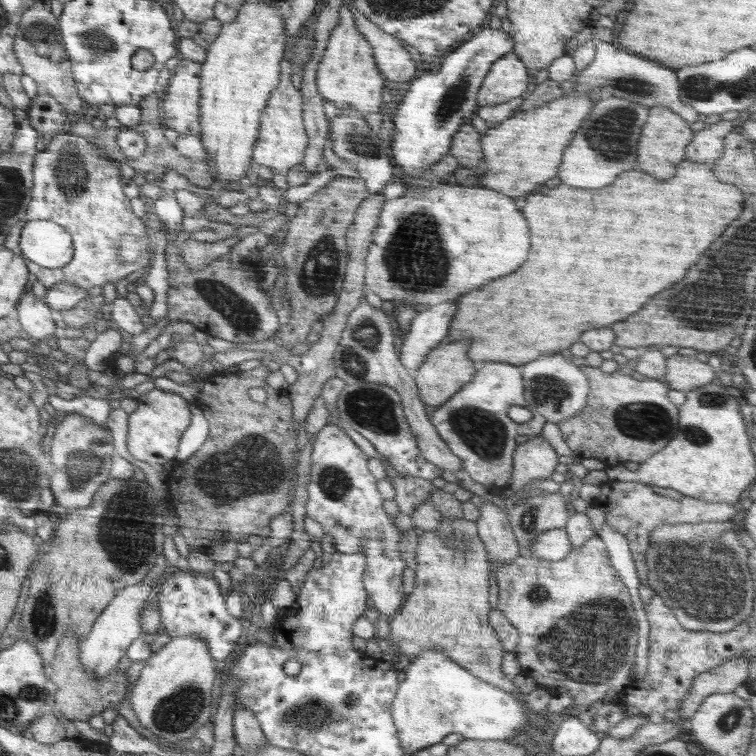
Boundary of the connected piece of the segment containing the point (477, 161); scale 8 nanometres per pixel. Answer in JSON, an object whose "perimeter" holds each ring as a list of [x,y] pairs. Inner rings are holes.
{"perimeter":[[[469,121],[456,132],[449,154],[456,158],[460,168],[476,169],[483,163],[484,153],[480,140],[481,135]]]}

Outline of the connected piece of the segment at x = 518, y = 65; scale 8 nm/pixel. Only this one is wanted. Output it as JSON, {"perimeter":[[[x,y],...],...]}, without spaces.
{"perimeter":[[[513,52],[504,55],[488,71],[479,88],[478,107],[494,106],[518,98],[528,86],[524,63]]]}

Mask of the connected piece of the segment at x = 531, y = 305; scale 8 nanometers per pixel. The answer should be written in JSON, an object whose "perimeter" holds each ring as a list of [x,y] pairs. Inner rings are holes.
{"perimeter":[[[688,161],[680,163],[676,175],[668,180],[656,180],[655,177],[640,170],[632,170],[632,172],[624,172],[624,176],[620,176],[620,180],[616,180],[616,186],[612,184],[612,188],[580,190],[580,188],[572,188],[572,186],[562,184],[554,190],[544,192],[544,194],[540,192],[540,194],[528,196],[528,202],[524,206],[524,216],[528,216],[528,220],[532,220],[532,260],[528,260],[528,264],[524,264],[524,268],[520,268],[520,272],[512,272],[512,276],[492,280],[492,284],[488,284],[488,288],[478,288],[476,292],[468,292],[468,296],[459,298],[457,311],[451,320],[446,338],[427,354],[420,368],[414,374],[415,384],[419,388],[421,399],[424,400],[424,403],[429,404],[431,410],[434,410],[434,408],[446,403],[452,396],[458,394],[462,387],[468,385],[472,381],[472,377],[475,377],[479,365],[483,362],[507,362],[518,366],[531,363],[540,357],[570,349],[572,344],[580,341],[583,332],[587,330],[610,326],[626,320],[629,316],[640,311],[640,308],[654,294],[658,294],[658,292],[666,290],[668,286],[672,286],[674,282],[682,280],[686,276],[688,268],[692,268],[698,262],[702,252],[708,250],[708,246],[726,230],[726,226],[732,220],[739,218],[744,207],[744,194],[740,188],[732,183],[725,183],[724,180],[716,177],[713,166]]]}

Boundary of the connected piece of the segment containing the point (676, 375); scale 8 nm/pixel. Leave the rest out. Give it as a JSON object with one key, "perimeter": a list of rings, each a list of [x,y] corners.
{"perimeter":[[[674,355],[666,359],[666,366],[662,380],[674,390],[686,392],[718,379],[717,370],[696,356]]]}

